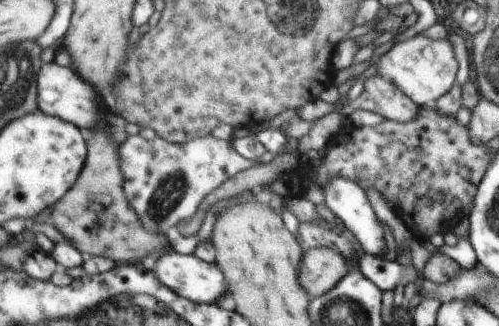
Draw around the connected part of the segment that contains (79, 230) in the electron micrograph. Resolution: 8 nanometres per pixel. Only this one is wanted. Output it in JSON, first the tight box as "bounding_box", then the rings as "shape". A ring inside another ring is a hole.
{"bounding_box":[50,125,171,264],"shape":[[[99,125],[93,131],[92,138],[88,141],[88,157],[85,167],[75,185],[53,206],[50,222],[70,240],[73,247],[86,256],[105,256],[114,259],[119,264],[141,261],[153,257],[157,261],[171,253],[171,239],[167,234],[151,231],[139,217],[136,209],[128,202],[124,192],[124,175],[120,166],[118,151],[120,145],[115,147],[113,139],[109,137],[111,128]]]}

